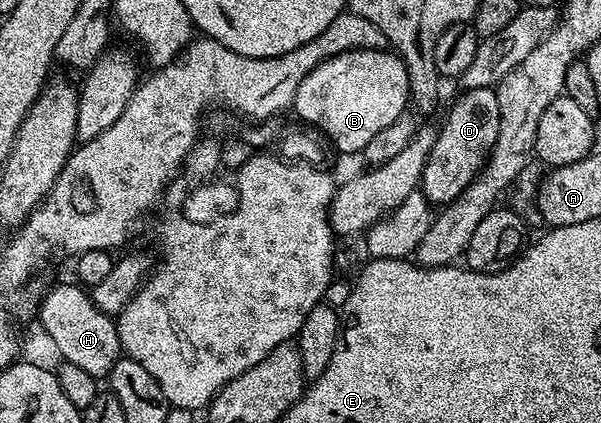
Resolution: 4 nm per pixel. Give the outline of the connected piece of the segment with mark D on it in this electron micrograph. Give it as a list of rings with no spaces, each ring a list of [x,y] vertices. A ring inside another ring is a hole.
[[[466,89],[460,94],[462,97],[449,109],[445,122],[440,122],[435,139],[435,147],[429,152],[425,160],[425,170],[421,176],[419,186],[426,199],[434,206],[444,207],[456,200],[467,188],[477,174],[485,167],[489,154],[495,147],[495,139],[499,139],[499,99],[493,89]]]

